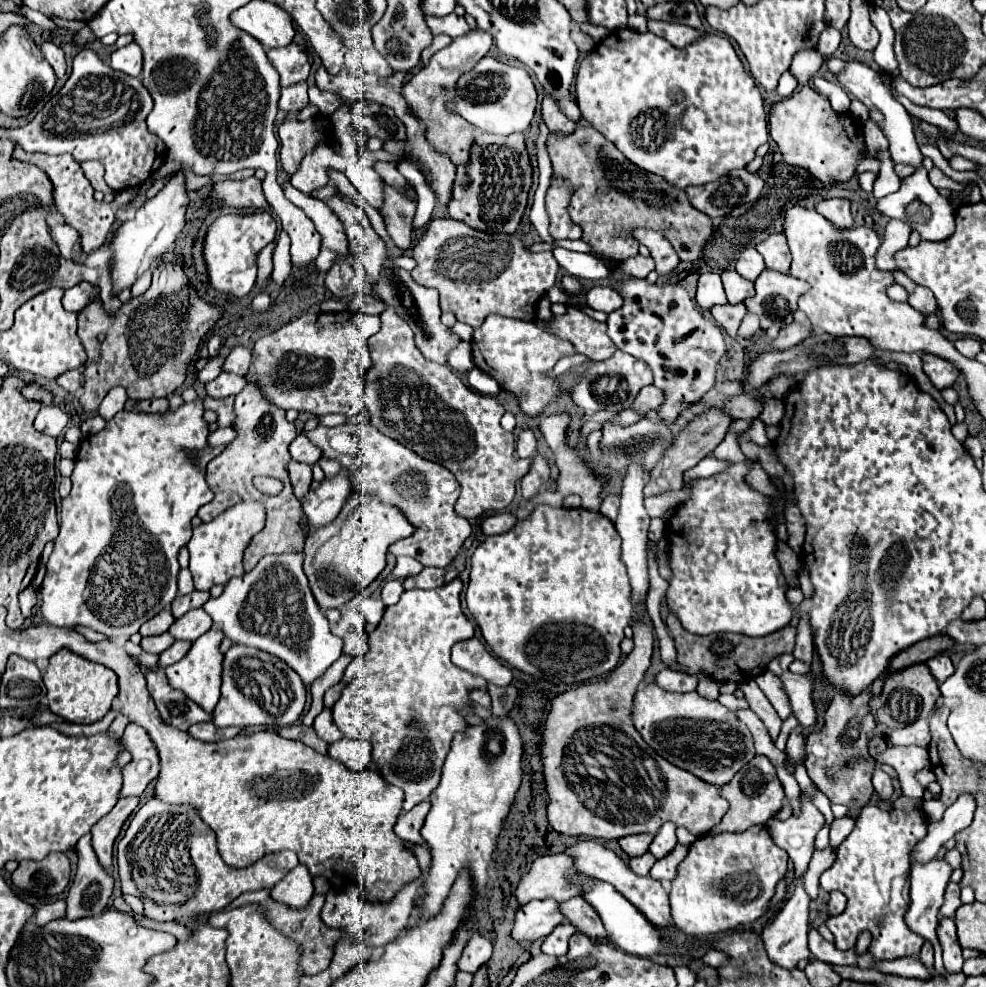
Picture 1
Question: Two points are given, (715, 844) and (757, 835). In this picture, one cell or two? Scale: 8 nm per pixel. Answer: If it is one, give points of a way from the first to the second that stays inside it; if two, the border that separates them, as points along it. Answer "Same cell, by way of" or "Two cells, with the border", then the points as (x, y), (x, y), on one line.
Same cell, by way of (736, 849)

